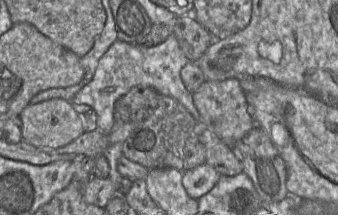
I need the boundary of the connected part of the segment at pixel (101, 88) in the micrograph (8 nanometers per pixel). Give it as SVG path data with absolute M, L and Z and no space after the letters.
M171 33L164 42L152 47L116 40L99 59L90 82L75 94L71 102L86 104L95 111L95 130L110 131L115 123L113 116L115 101L134 86L149 86L161 95L178 100L199 125L200 115L194 104L193 94L186 89L180 75L181 69L188 61L174 33Z

